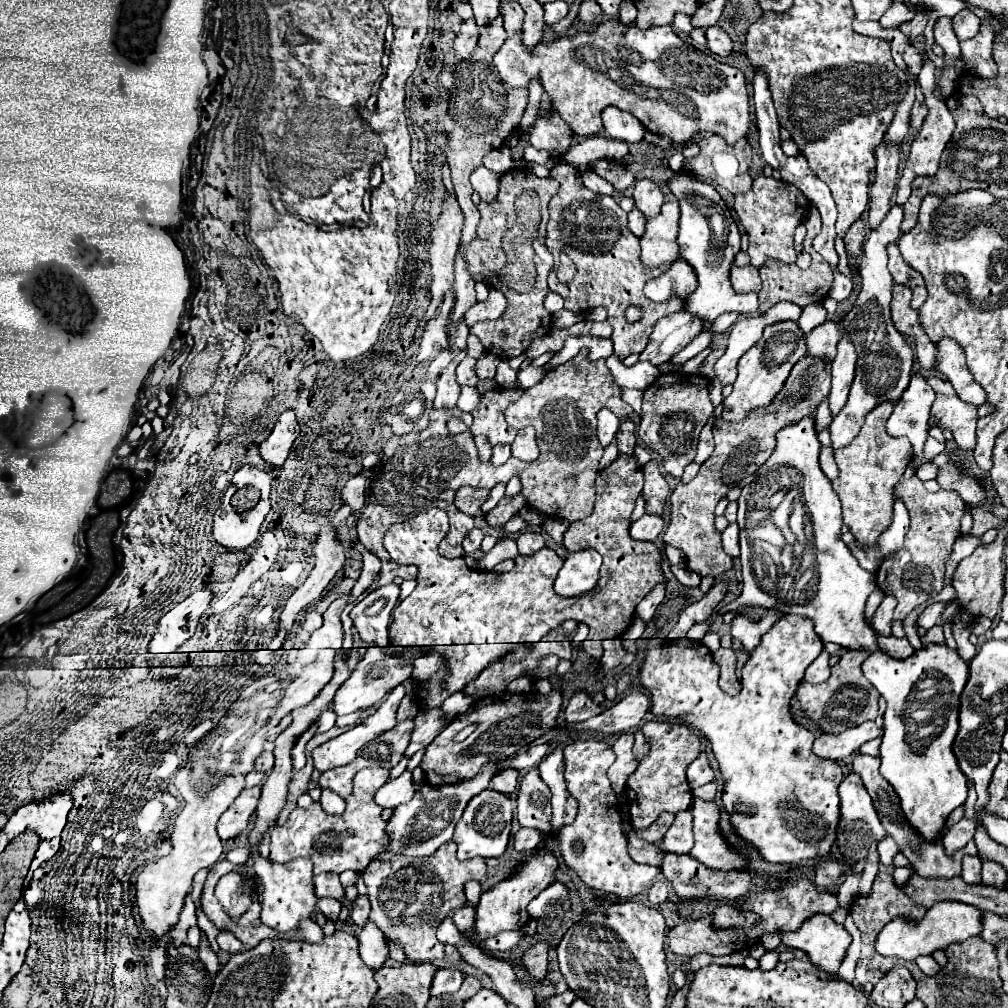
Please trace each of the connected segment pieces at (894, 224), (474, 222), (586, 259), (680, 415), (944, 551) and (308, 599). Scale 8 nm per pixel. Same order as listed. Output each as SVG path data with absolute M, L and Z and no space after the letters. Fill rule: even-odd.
M894 205L890 209L890 213L886 215L886 219L880 223L880 227L876 231L870 231L870 235L864 241L864 255L860 259L860 277L862 277L862 289L858 293L858 299L854 303L854 307L850 309L850 313L846 315L846 329L852 335L852 341L856 345L856 351L860 353L858 357L858 367L856 367L856 377L848 395L848 401L844 405L844 409L832 419L830 423L830 435L832 435L832 449L838 451L846 445L850 445L854 441L854 437L860 433L862 425L864 425L864 417L868 411L872 411L880 401L898 401L900 395L904 393L904 389L910 383L910 375L912 375L912 363L914 363L914 351L908 345L908 341L902 337L902 333L898 333L898 329L894 327L892 319L890 319L890 299L892 299L892 275L888 273L888 253L886 253L886 245L898 241L900 237L900 223L902 223L902 207Z
M499 15L487 28L479 30L478 47L472 55L472 59L468 61L468 67L460 67L456 69L456 93L452 93L454 99L454 107L450 103L450 111L452 113L452 125L454 131L450 133L448 139L448 167L452 171L452 183L454 183L454 191L456 191L456 199L458 205L464 213L464 229L462 229L462 245L470 245L472 239L476 237L476 227L480 221L480 213L476 209L476 205L472 203L472 185L468 181L470 173L480 167L484 153L504 145L504 141L516 131L524 107L528 103L528 91L524 89L508 89L508 85L504 85L498 72L492 63L494 53L504 45L506 41L506 31L503 28L503 17Z
M560 161L550 169L550 177L560 183L560 191L550 199L548 205L550 221L546 227L546 247L554 257L558 257L560 249L564 249L576 263L576 277L568 285L562 285L556 279L554 271L548 275L550 291L562 295L564 307L570 311L584 313L592 307L604 307L608 311L608 323L614 329L610 337L614 343L614 353L620 359L626 359L630 353L642 353L644 345L648 343L652 325L660 317L672 315L686 305L680 297L670 297L664 303L654 303L644 295L646 281L660 277L668 269L668 265L652 269L644 269L640 265L640 241L628 229L626 213L612 197L588 191L574 165ZM630 305L642 309L642 317L636 323L626 321L626 309Z
M672 373L660 375L646 391L642 399L642 421L638 427L638 437L646 447L650 447L662 459L662 467L672 477L680 479L686 465L694 461L698 449L698 437L706 421L710 419L714 407L708 393L708 377Z
M914 475L906 481L900 481L894 487L894 499L902 499L908 513L910 513L910 531L906 533L904 545L892 557L886 557L878 569L878 583L890 589L896 599L898 607L894 619L904 621L912 609L926 603L934 595L938 595L944 587L946 575L946 561L952 553L954 541L960 537L960 519L966 511L966 505L960 503L958 493L938 491L930 493L924 489L924 483Z
M328 521L328 525L324 525L324 529L320 529L316 543L313 545L312 554L316 559L314 569L310 571L308 579L292 593L292 597L288 597L286 605L282 607L280 629L284 633L290 631L298 611L312 605L312 601L316 603L322 597L322 591L326 589L326 585L332 581L332 577L344 567L346 555L330 522Z

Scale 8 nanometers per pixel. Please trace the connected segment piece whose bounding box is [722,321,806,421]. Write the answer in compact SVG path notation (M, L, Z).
M780 321L768 325L764 329L762 339L756 345L752 345L738 361L738 377L734 381L734 391L724 399L724 413L722 413L724 421L740 421L752 409L768 405L784 385L792 365L800 357L804 357L804 353L806 353L806 339L796 321Z

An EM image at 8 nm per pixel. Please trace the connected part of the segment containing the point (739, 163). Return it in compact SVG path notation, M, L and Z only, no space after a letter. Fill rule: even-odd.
M710 135L710 137L700 139L698 145L700 145L700 153L696 157L692 157L692 159L686 159L684 161L684 169L692 171L694 175L698 175L700 179L704 179L710 185L722 185L722 187L726 187L733 195L750 189L752 177L748 173L748 167L752 163L752 147L750 147L748 139L738 141L732 149L728 149L724 145L724 141L720 141L720 137ZM738 177L742 177L742 179L738 179Z

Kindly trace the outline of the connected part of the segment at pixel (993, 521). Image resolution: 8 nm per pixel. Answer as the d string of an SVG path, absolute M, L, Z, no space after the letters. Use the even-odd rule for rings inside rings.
M976 507L972 509L972 517L974 517L974 527L972 527L972 535L982 535L984 531L992 529L992 527L998 527L1002 523L1002 519L994 517L992 513L986 513L984 509Z

